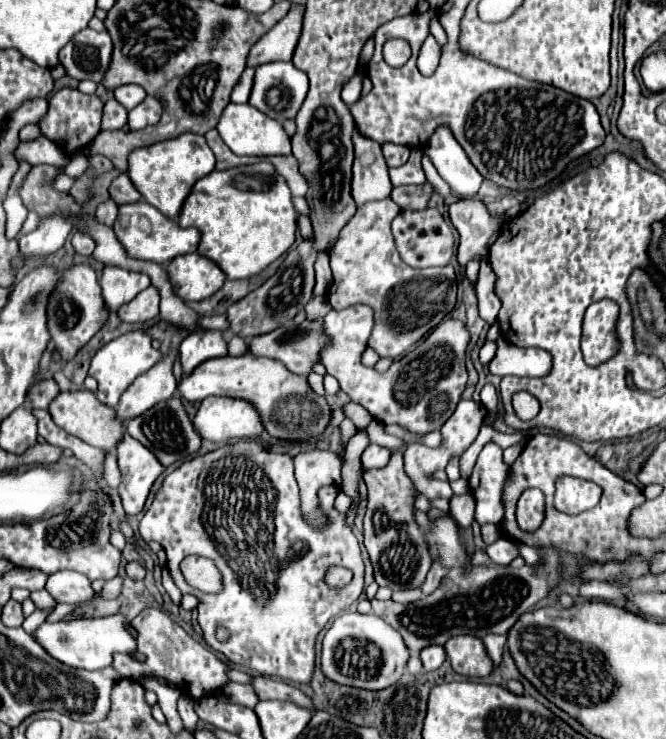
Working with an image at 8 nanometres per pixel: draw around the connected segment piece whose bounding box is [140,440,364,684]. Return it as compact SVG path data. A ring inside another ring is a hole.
M240 440L234 444L224 444L204 456L194 456L192 460L180 462L176 470L166 474L152 506L140 520L140 536L144 542L158 540L162 544L168 556L168 570L176 586L182 590L182 594L192 594L198 598L198 622L210 648L222 652L230 662L242 664L262 676L304 684L312 678L318 632L334 614L350 608L350 604L356 602L364 590L364 562L358 540L344 524L344 514L334 510L334 498L338 492L338 486L322 486L318 490L318 500L328 516L328 526L324 526L324 532L316 532L306 524L300 510L300 494L298 482L294 480L292 458L262 450L254 442ZM190 552L212 558L222 570L224 590L220 594L204 594L186 584L178 564ZM330 566L352 570L354 576L350 584L344 588L328 586L324 576ZM218 626L230 630L228 640L216 640L214 634Z

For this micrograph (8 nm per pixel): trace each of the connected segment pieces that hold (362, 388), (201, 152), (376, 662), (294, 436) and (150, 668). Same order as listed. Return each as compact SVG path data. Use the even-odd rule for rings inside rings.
M368 306L330 310L322 322L328 344L322 348L320 362L326 366L326 372L340 382L340 388L350 400L362 404L376 420L382 424L400 424L410 432L426 434L438 430L452 416L468 380L464 356L470 332L462 320L442 320L426 340L396 360L384 374L378 374L374 368L366 368L360 362L360 354L366 348L374 322Z
M184 132L176 138L162 140L146 148L136 148L128 160L128 176L134 182L134 186L138 186L138 192L144 196L148 204L158 208L168 218L178 220L180 208L186 196L190 194L192 186L200 178L210 174L214 170L214 164L216 164L216 158L210 146L206 144L206 138L200 134Z
M344 612L334 620L332 628L324 636L320 666L326 678L342 686L354 686L364 690L384 690L400 680L406 668L408 656L410 652L402 642L400 634L396 634L396 630L390 628L382 618L374 614Z
M252 354L244 356L222 356L202 362L188 376L184 376L176 386L180 398L188 402L202 402L208 396L230 396L252 402L262 414L266 432L274 438L298 440L308 436L320 436L330 422L330 406L324 396L316 396L306 378L290 374L286 366L270 358L254 358Z
M146 608L131 621L131 625L138 632L138 651L145 655L144 662L134 662L126 654L114 654L114 670L120 672L122 678L134 678L140 676L154 676L164 678L178 686L178 690L192 700L214 696L222 686L226 686L228 680L228 664L224 664L216 654L212 654L208 648L198 644L178 622L174 622L164 610L160 608Z

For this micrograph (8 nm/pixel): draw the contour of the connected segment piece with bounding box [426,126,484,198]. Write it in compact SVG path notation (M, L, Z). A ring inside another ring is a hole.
M438 126L438 130L434 130L430 142L426 144L426 152L440 176L458 196L466 198L478 192L484 178L478 174L462 146L456 142L454 134L450 134L448 126Z

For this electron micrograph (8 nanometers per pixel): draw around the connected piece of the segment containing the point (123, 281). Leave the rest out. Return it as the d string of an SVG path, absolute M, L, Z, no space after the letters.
M104 266L102 278L102 298L106 302L108 312L116 312L122 304L130 302L150 286L150 278L142 272L130 272L118 266Z

